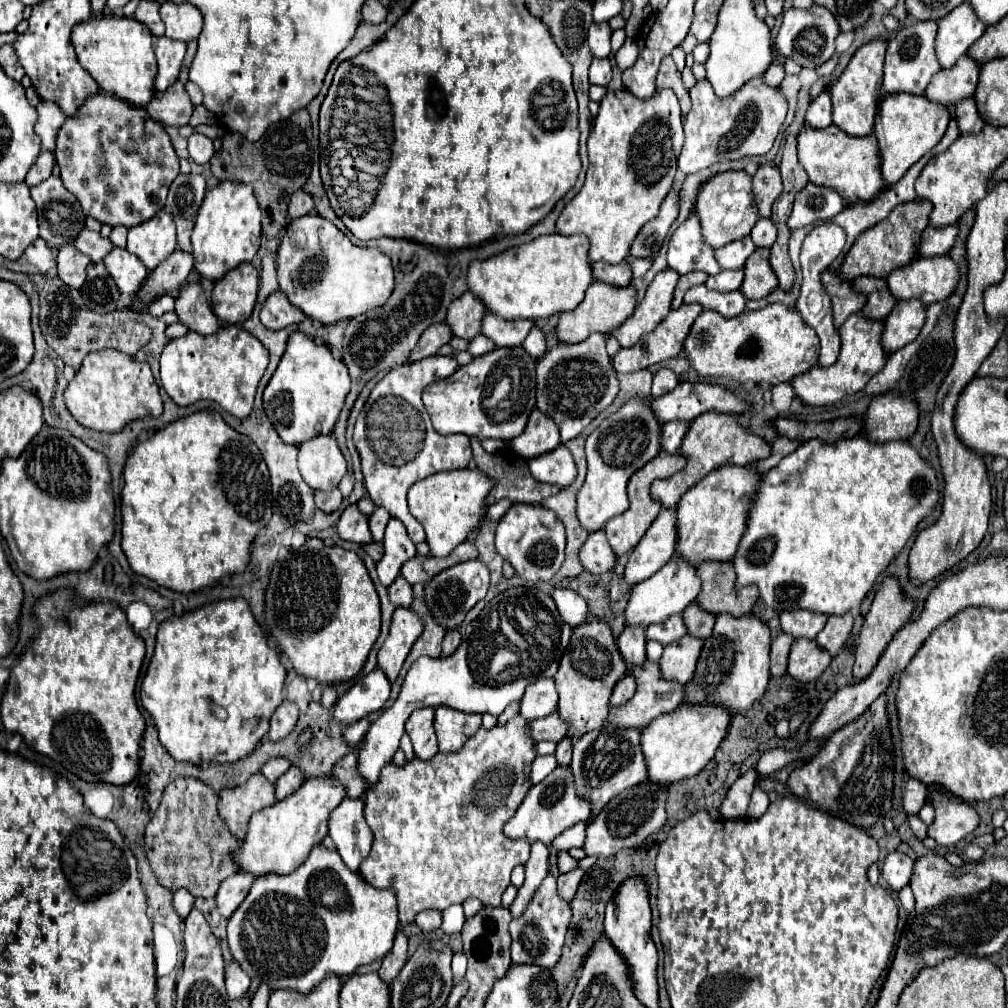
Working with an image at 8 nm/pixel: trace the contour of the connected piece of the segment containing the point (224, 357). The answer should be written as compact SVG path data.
M222 326L210 336L188 332L166 344L160 356L160 380L166 394L180 406L198 400L214 400L232 416L244 420L254 408L258 382L268 368L266 346L248 334L242 326Z

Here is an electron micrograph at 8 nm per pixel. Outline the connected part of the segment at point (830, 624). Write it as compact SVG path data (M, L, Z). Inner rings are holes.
M842 614L842 616L830 616L826 626L818 632L816 642L826 648L832 656L836 656L840 652L840 648L844 646L844 642L848 640L852 632L852 614Z

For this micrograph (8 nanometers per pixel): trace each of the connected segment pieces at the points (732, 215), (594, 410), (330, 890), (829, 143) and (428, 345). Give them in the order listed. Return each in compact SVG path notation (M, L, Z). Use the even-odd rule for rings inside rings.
M728 170L728 172L716 174L700 190L700 196L696 198L696 214L700 216L702 236L714 250L748 236L760 218L758 208L754 204L754 194L752 194L752 178L744 170L738 170L738 172Z
M590 334L580 344L556 344L538 360L536 380L536 406L556 420L562 442L576 438L618 394L618 378L606 352L604 334Z
M318 844L316 848L310 850L308 858L290 874L264 874L260 878L256 878L250 894L246 896L246 900L240 904L240 908L230 916L228 920L228 944L232 950L232 958L242 966L242 970L250 976L256 978L256 974L262 978L262 982L266 982L270 986L270 990L278 990L278 988L294 988L302 994L310 992L312 988L316 988L316 984L320 984L320 980L326 974L338 974L338 976L350 976L356 972L358 966L362 964L370 964L374 960L380 960L386 956L386 952L392 948L394 936L398 930L398 902L396 902L396 890L394 888L376 888L372 884L368 884L358 872L350 870L342 860L340 854L336 850L328 850L322 844Z
M834 124L828 128L804 126L798 134L798 160L804 166L812 184L836 188L848 204L870 202L884 188L880 170L880 150L874 134L858 138L846 134Z
M440 322L440 324L432 324L432 328L428 328L424 332L424 336L420 336L416 348L412 350L412 356L410 360L416 362L416 360L422 360L422 358L428 358L428 356L434 356L438 354L438 350L450 342L452 338L452 330L446 322Z

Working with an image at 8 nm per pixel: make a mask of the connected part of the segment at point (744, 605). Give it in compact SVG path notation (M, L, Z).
M702 562L698 564L702 590L698 594L700 608L712 614L748 614L758 600L758 588L736 588L736 572L732 562Z

